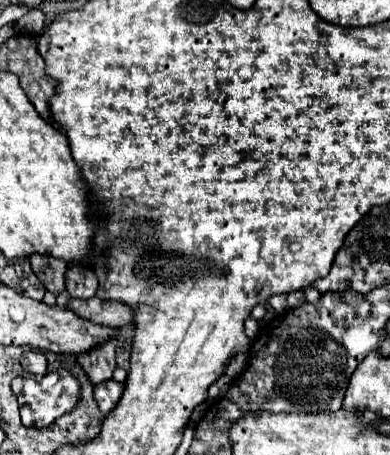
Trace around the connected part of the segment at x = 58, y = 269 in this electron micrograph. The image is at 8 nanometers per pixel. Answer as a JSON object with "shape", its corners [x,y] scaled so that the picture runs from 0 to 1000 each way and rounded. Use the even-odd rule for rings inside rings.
{"shape":[[[77,563],[77,580],[97,615],[128,637],[133,646],[149,646],[164,637],[164,611],[169,611],[169,571],[144,571],[138,563]]]}

